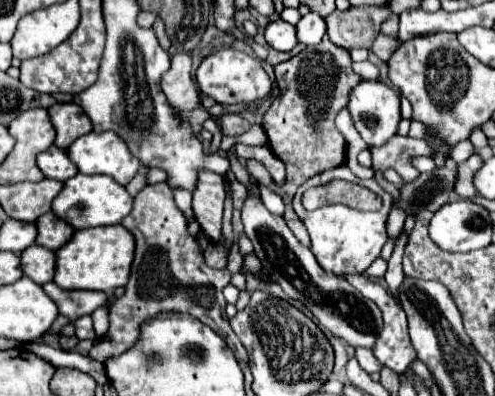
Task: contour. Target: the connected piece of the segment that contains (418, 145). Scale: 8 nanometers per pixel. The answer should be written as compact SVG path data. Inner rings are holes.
M396 136L380 148L370 148L370 152L372 152L372 168L374 170L394 168L400 174L402 184L406 184L406 182L414 182L414 178L418 178L418 174L420 174L410 164L410 158L420 156L420 154L430 156L434 152L434 148L421 139Z

